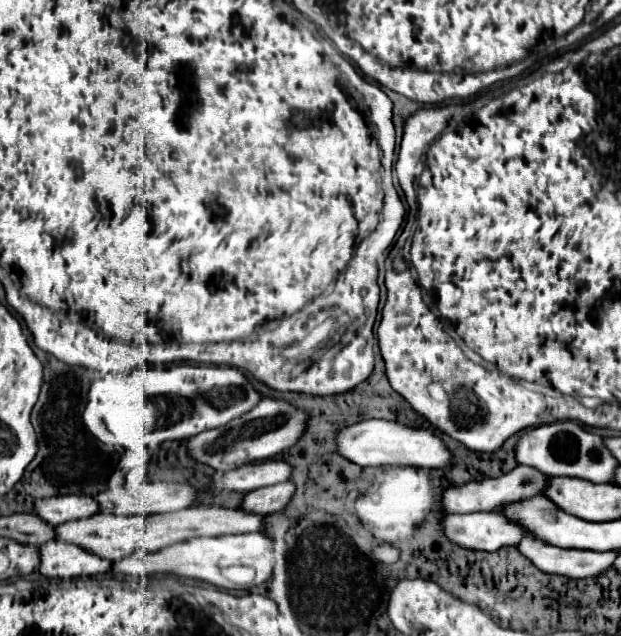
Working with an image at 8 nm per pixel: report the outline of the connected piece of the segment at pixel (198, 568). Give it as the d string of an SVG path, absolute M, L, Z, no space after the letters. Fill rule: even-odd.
M244 533L222 537L198 537L192 541L170 545L158 553L136 551L126 559L116 561L114 571L140 577L154 573L172 573L178 577L202 579L220 589L252 589L272 579L278 559L286 559L284 541L276 541L266 533Z

